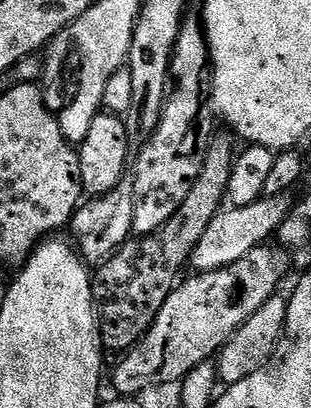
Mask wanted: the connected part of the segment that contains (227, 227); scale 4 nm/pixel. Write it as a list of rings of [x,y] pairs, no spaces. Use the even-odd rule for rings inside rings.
[[[292,194],[265,195],[257,199],[251,205],[242,207],[230,206],[223,209],[207,225],[207,233],[203,233],[199,244],[192,251],[190,268],[196,272],[214,271],[217,268],[225,268],[240,257],[245,257],[253,248],[268,244],[269,239],[278,234],[283,225],[283,221],[289,216],[290,211],[295,206],[295,199]]]

